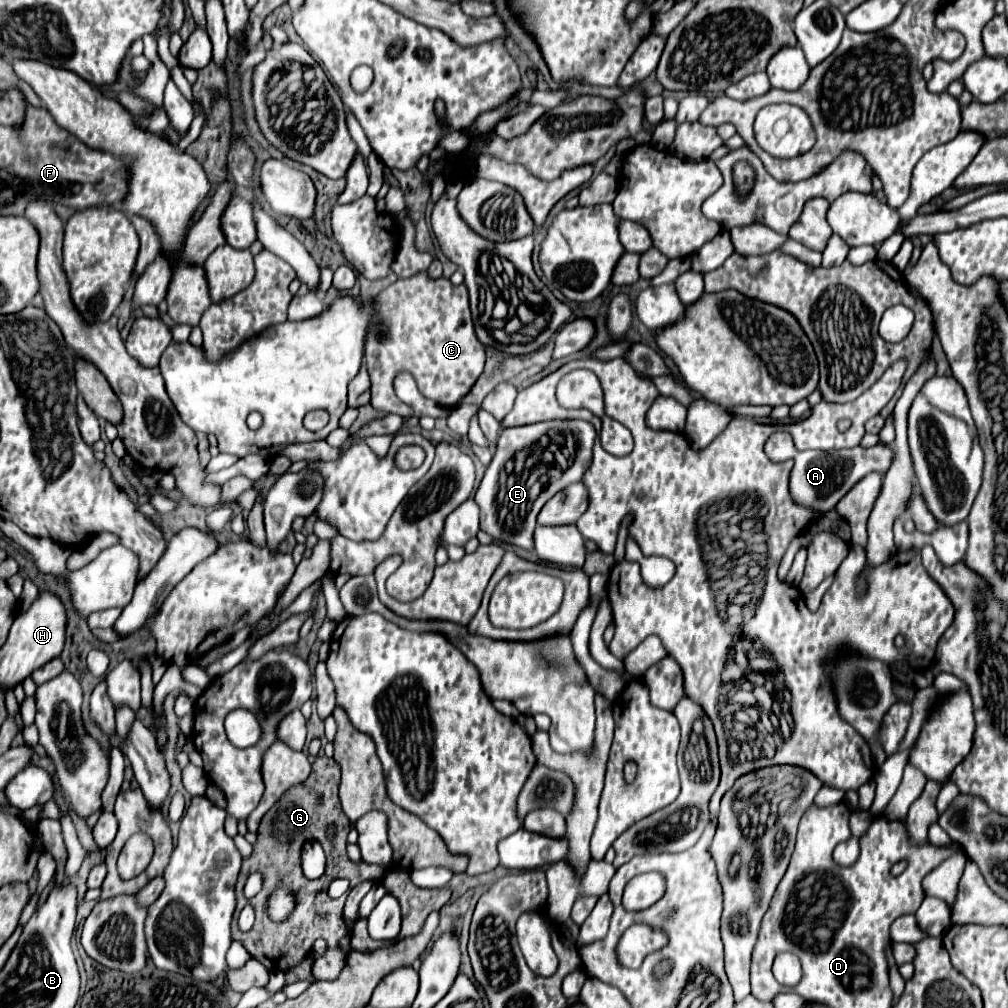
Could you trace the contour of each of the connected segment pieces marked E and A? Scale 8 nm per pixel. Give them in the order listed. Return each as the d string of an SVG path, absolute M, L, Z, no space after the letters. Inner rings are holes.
M551 420L529 426L501 428L497 452L491 464L487 466L485 476L475 494L475 502L481 508L481 530L493 536L493 540L499 540L503 544L533 550L533 530L539 510L553 494L581 480L583 472L591 464L593 440L595 440L593 426L581 420ZM549 430L569 430L573 436L569 432L549 432Z
M875 444L871 448L849 448L849 450L805 450L795 456L795 466L789 480L789 490L793 500L799 504L807 504L817 508L819 512L827 512L829 508L837 506L837 502L855 486L869 472L887 474L891 462L895 458L895 450L889 444Z

